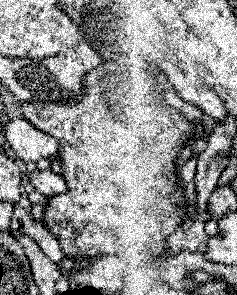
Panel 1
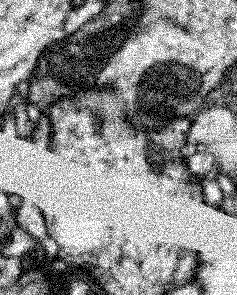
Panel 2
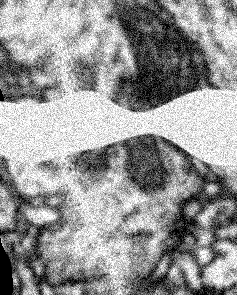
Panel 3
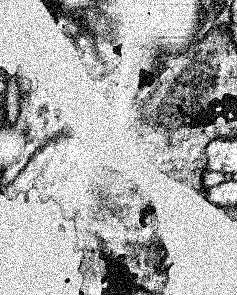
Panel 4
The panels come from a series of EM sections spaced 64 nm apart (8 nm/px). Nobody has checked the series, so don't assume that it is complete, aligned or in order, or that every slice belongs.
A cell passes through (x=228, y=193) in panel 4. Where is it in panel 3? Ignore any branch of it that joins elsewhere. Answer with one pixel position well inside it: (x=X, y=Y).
(x=40, y=216)

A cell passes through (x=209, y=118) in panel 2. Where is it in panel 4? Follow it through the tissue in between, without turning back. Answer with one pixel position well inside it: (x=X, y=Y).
(x=228, y=156)

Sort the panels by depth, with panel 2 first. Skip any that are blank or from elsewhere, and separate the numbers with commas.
2, 3, 1, 4

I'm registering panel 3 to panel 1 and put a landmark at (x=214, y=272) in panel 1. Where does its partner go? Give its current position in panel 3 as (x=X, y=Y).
(x=201, y=294)

